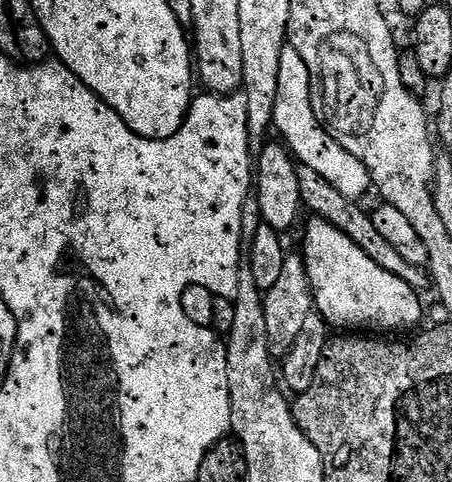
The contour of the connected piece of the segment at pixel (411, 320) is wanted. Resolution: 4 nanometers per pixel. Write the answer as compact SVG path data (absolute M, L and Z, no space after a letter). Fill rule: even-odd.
M311 219L307 225L307 230L303 233L303 250L301 256L307 268L307 279L311 284L311 300L314 312L320 317L330 318L330 313L335 313L339 321L356 321L359 325L364 325L364 330L379 331L375 329L411 329L414 330L419 320L423 317L423 305L419 302L419 297L415 294L415 285L412 282L401 279L385 267L373 263L349 235L345 235L337 227L330 225L328 221Z

